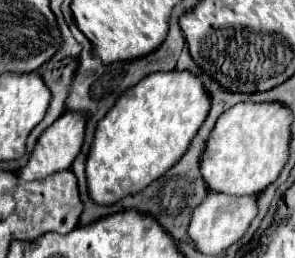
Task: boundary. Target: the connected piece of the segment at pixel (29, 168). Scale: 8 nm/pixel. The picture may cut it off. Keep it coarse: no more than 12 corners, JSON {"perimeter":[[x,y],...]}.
{"perimeter":[[64,112],[38,138],[26,182],[68,170],[78,156],[84,114]]}

